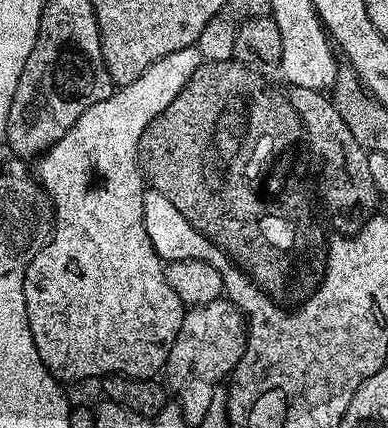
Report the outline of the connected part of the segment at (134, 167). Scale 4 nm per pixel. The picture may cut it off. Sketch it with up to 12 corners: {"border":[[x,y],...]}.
{"border":[[161,56],[34,163],[22,271],[60,383],[154,379],[185,307],[143,223],[147,125],[203,65]]}

